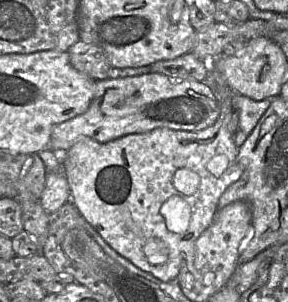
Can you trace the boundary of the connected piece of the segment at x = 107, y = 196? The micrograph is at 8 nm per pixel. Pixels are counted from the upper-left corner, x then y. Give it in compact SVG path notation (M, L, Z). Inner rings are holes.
M215 60L209 62L212 64L211 77L208 77L205 82L215 83L217 101L221 108L219 117L213 126L201 131L157 128L146 133L125 135L107 143L82 138L61 156L61 168L70 189L69 202L76 206L82 217L117 253L163 282L177 280L182 261L188 254L192 253L196 240L212 224L218 212L220 197L242 174L242 170L237 163L238 147L235 144L234 136L230 134L227 128L227 122L233 111L233 92L227 89L224 80L214 68ZM179 169L189 169L199 175L200 185L193 195L184 195L175 189L173 180ZM173 195L183 197L191 209L189 225L183 233L175 233L169 230L164 217L160 213L162 204ZM151 239L160 239L168 245L169 258L166 265L152 265L148 262L143 247Z

